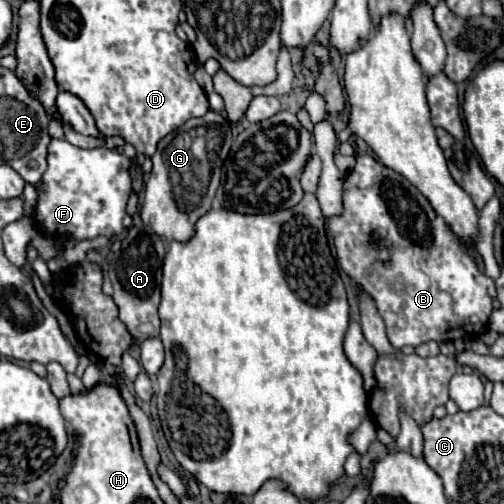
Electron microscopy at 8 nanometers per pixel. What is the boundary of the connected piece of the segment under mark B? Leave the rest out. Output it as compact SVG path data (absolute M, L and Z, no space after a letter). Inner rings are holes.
M357 155L357 165L345 179L343 213L327 219L327 231L333 237L337 259L343 271L359 289L355 297L359 297L359 293L365 293L375 301L377 311L385 321L387 337L395 349L401 349L405 345L417 347L427 341L443 343L465 337L473 339L485 331L485 323L493 311L491 301L495 297L495 281L479 269L467 245L453 235L445 219L435 213L435 209L417 191L417 187L413 187L397 171L381 165L381 161L377 161L373 155ZM407 257L411 259L413 269L421 271L423 277L417 275L409 277L407 281L401 279L399 269L403 263L407 263Z

